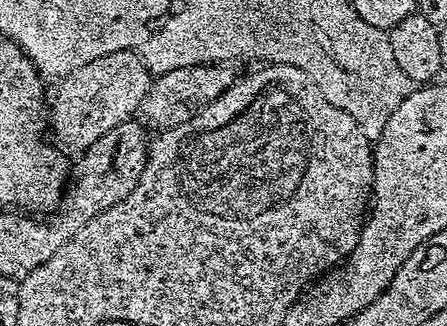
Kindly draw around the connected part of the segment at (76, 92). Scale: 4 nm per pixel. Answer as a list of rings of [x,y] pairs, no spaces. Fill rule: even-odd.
[[[120,50],[84,63],[62,77],[54,105],[50,107],[50,127],[54,129],[56,141],[65,148],[85,151],[103,133],[133,118],[143,104],[142,93],[146,89],[141,64],[135,52]]]

